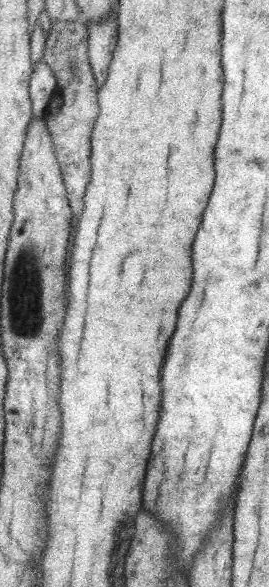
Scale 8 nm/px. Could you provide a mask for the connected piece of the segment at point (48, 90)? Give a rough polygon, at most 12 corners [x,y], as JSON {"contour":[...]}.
{"contour":[[33,64],[29,93],[33,116],[42,118],[56,90],[52,68]]}

